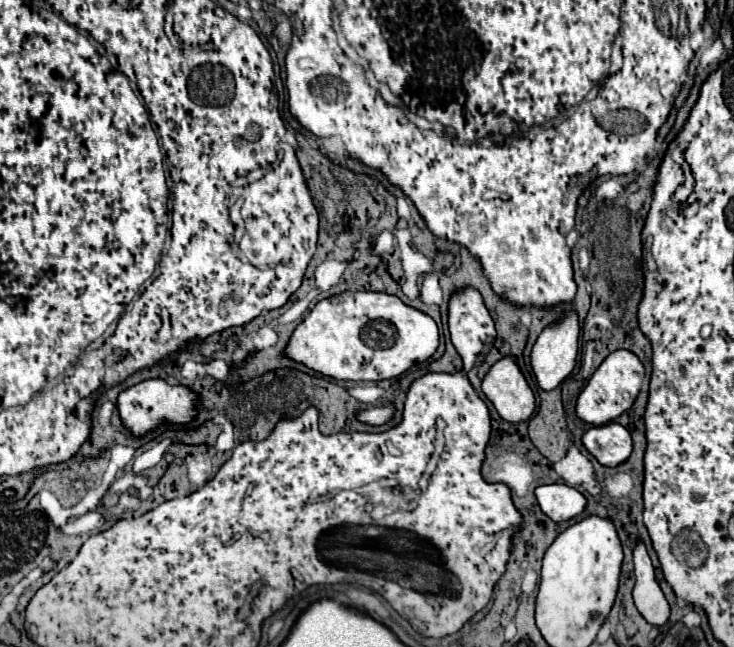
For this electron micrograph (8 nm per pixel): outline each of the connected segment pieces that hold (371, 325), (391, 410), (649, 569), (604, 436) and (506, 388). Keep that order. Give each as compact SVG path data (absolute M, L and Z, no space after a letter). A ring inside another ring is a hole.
M340 293L316 303L296 327L286 357L344 381L382 381L402 375L414 363L430 359L438 349L436 321L388 293Z
M386 403L386 405L376 405L376 407L370 407L370 409L360 409L356 413L356 419L366 423L366 425L374 425L374 427L380 427L384 423L388 423L396 413L396 407L394 403Z
M642 543L633 549L634 575L636 575L636 585L634 585L634 605L640 611L640 615L652 623L652 625L664 625L670 617L670 605L656 583L654 577L654 567L652 561L646 553L646 547Z
M620 423L590 427L582 435L582 445L604 467L616 467L632 453L630 433Z
M510 357L492 365L482 381L482 391L504 421L520 423L534 413L534 393Z

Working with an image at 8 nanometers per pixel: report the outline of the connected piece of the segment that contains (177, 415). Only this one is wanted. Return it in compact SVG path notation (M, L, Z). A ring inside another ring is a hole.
M148 379L148 381L142 381L120 393L118 411L120 411L120 417L126 425L126 429L132 435L144 435L148 429L154 429L162 421L190 423L196 417L196 409L194 409L196 399L198 399L198 395L182 385L170 385L162 379Z

